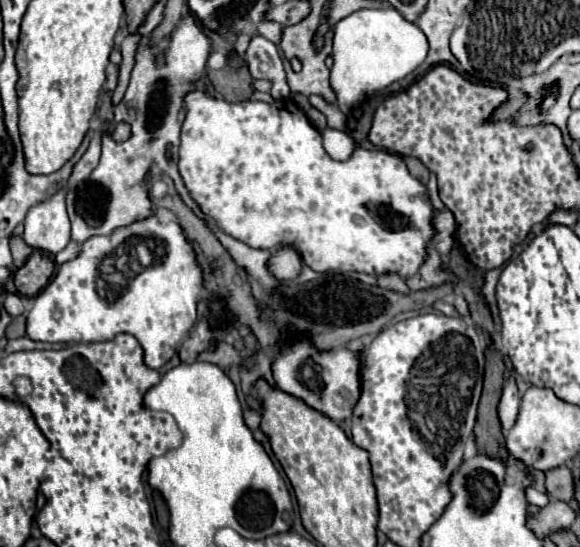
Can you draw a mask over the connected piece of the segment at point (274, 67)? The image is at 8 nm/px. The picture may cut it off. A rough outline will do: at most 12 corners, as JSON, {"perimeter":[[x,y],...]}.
{"perimeter":[[254,36],[246,50],[252,78],[272,82],[274,100],[290,96],[274,42]]}

